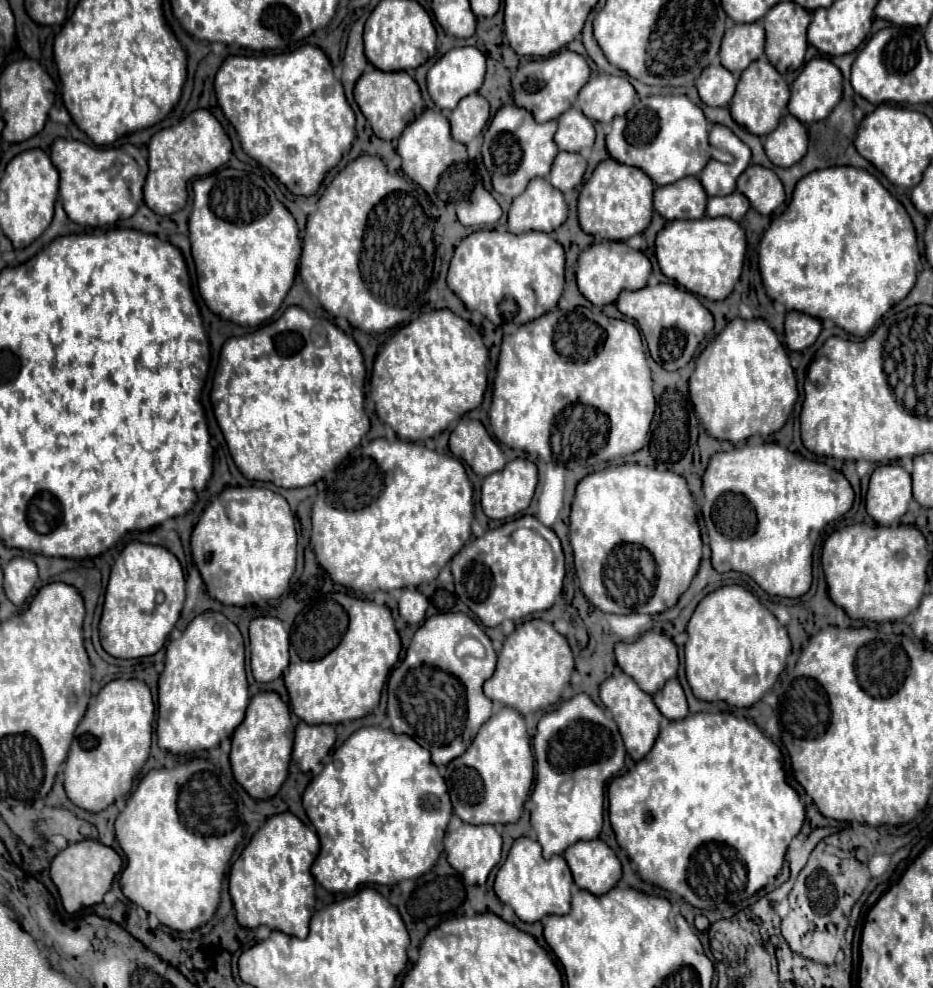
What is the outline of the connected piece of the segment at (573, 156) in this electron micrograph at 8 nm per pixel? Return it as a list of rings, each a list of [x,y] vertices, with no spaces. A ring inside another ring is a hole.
[[[560,151],[552,163],[552,171],[548,175],[550,185],[560,189],[562,193],[572,191],[584,175],[586,169],[586,159],[580,153],[566,153]]]

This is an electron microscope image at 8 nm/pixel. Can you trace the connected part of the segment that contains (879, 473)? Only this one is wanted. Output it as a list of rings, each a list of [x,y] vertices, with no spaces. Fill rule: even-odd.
[[[878,465],[870,477],[866,511],[878,525],[902,519],[912,501],[912,479],[900,465]]]

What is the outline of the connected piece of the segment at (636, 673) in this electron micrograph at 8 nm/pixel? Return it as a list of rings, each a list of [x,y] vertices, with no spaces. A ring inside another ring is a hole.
[[[648,631],[630,645],[618,643],[614,647],[614,655],[616,655],[618,667],[626,675],[630,675],[640,685],[640,689],[646,691],[648,695],[654,695],[656,691],[660,691],[668,679],[676,677],[676,671],[678,671],[678,649],[676,649],[674,641],[670,637],[666,637],[664,633]]]

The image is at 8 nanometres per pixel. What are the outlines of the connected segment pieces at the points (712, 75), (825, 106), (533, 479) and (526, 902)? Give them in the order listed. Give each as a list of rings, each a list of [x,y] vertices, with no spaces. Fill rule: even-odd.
[[[714,63],[702,71],[696,79],[696,89],[700,99],[710,107],[726,107],[736,91],[734,75],[720,63]]]
[[[812,59],[804,65],[802,73],[796,77],[796,81],[790,87],[790,101],[788,101],[788,113],[794,115],[800,123],[814,123],[822,121],[830,115],[830,111],[836,107],[836,103],[842,97],[842,73],[836,65],[832,65],[828,59]]]
[[[514,459],[482,483],[482,511],[490,519],[508,519],[522,513],[538,483],[536,465],[528,459]]]
[[[520,837],[514,841],[504,865],[496,873],[494,891],[498,899],[514,909],[520,921],[536,923],[546,915],[566,915],[570,911],[570,889],[572,875],[562,855],[552,859],[542,857],[542,847],[530,837]]]

